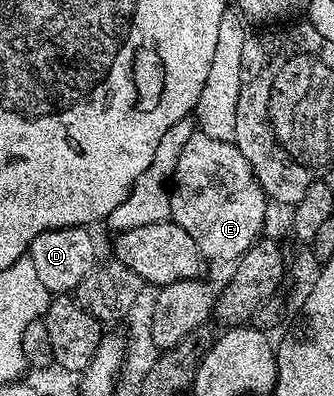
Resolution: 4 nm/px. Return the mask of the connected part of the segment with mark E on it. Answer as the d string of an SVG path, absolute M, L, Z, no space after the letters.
M202 133L190 135L185 141L185 149L181 149L181 157L177 157L177 169L171 187L171 219L178 227L185 229L185 233L189 233L193 241L197 241L197 249L204 260L216 259L219 263L229 262L228 264L238 261L264 234L267 203L269 204L268 195L256 181L249 161L245 161L234 142L226 143Z

